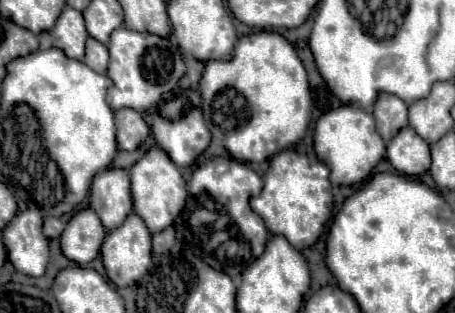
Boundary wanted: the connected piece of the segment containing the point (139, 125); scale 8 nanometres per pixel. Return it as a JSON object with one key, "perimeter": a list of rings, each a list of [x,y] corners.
{"perimeter":[[[120,109],[114,113],[114,121],[116,121],[116,141],[120,149],[126,151],[134,151],[150,133],[146,121],[142,119],[142,115],[136,109]]]}

